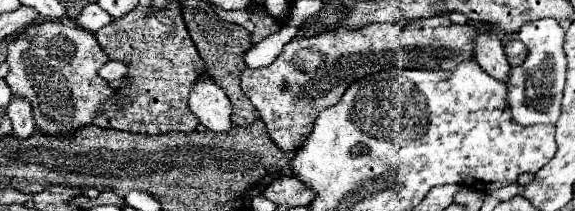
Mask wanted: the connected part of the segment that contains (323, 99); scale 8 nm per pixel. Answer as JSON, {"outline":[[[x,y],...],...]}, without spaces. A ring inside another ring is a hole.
{"outline":[[[434,16],[410,22],[406,28],[398,28],[398,24],[370,24],[360,30],[330,30],[310,38],[292,38],[270,66],[242,70],[240,84],[244,94],[260,112],[270,138],[278,142],[282,150],[296,150],[310,136],[318,114],[336,104],[352,82],[392,68],[450,70],[460,62],[474,60],[472,42],[476,34],[484,30],[484,24],[458,26],[452,24],[448,16]],[[302,48],[324,52],[324,66],[316,72],[300,72],[292,64],[292,56]]]}

